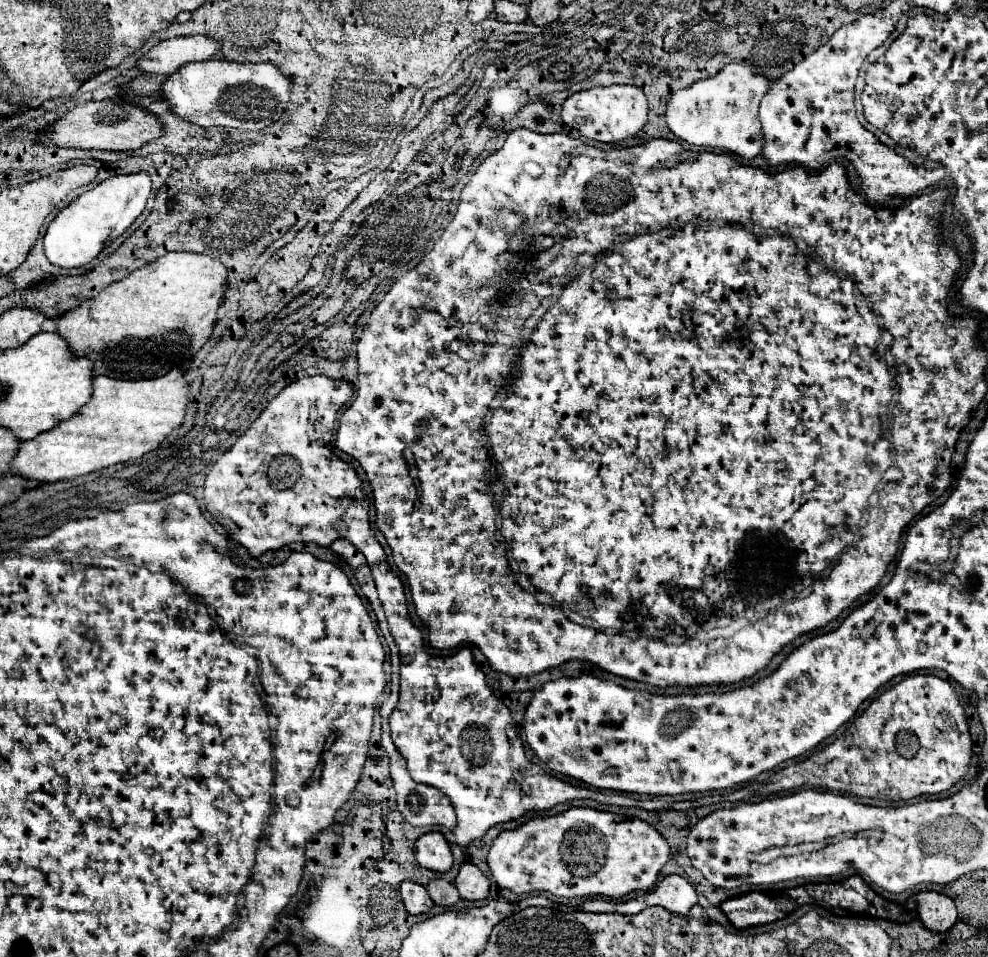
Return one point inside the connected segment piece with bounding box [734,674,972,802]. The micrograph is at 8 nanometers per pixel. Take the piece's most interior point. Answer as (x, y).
(913, 740)

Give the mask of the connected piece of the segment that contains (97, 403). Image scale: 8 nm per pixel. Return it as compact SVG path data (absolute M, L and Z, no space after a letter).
M176 368L150 380L116 380L96 376L92 388L94 392L90 402L84 404L72 418L32 440L20 442L20 450L12 458L10 466L14 474L24 474L30 482L48 484L90 474L118 462L136 460L156 450L160 442L182 424L190 398L188 384Z

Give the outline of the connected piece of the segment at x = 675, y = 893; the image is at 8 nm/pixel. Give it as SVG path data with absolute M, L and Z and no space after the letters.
M666 876L644 894L644 908L662 906L674 914L688 914L694 904L698 904L698 894L682 876Z

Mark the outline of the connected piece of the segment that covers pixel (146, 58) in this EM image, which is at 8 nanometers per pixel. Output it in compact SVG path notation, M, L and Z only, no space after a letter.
M178 36L152 46L140 60L136 60L136 68L144 74L168 76L176 72L182 64L210 60L216 56L218 42L206 36Z

